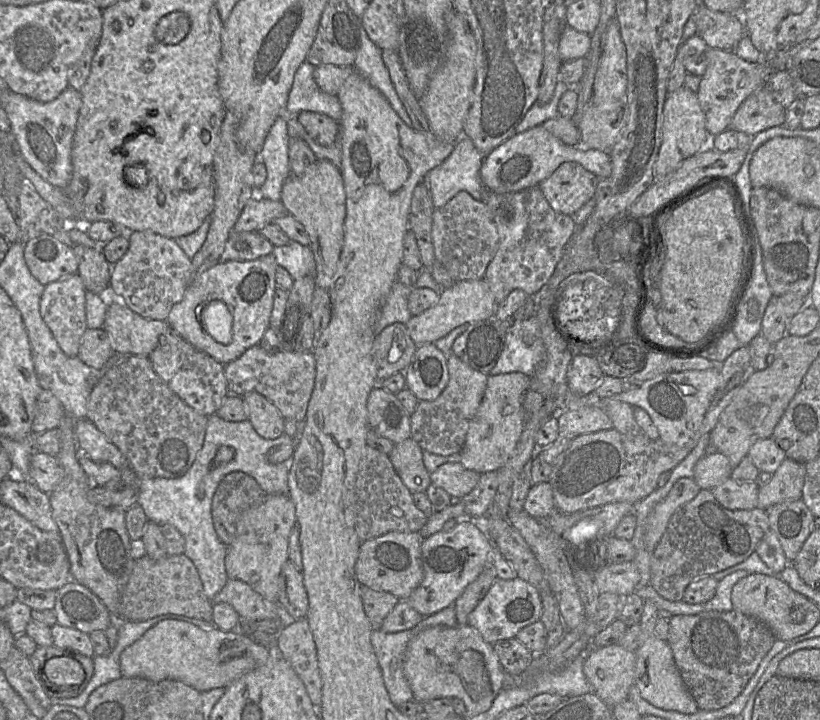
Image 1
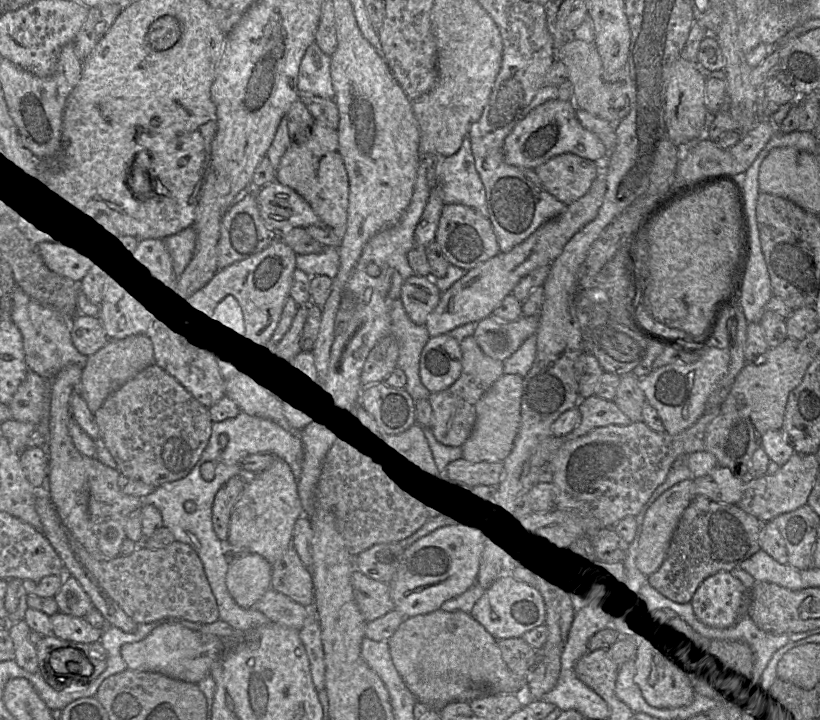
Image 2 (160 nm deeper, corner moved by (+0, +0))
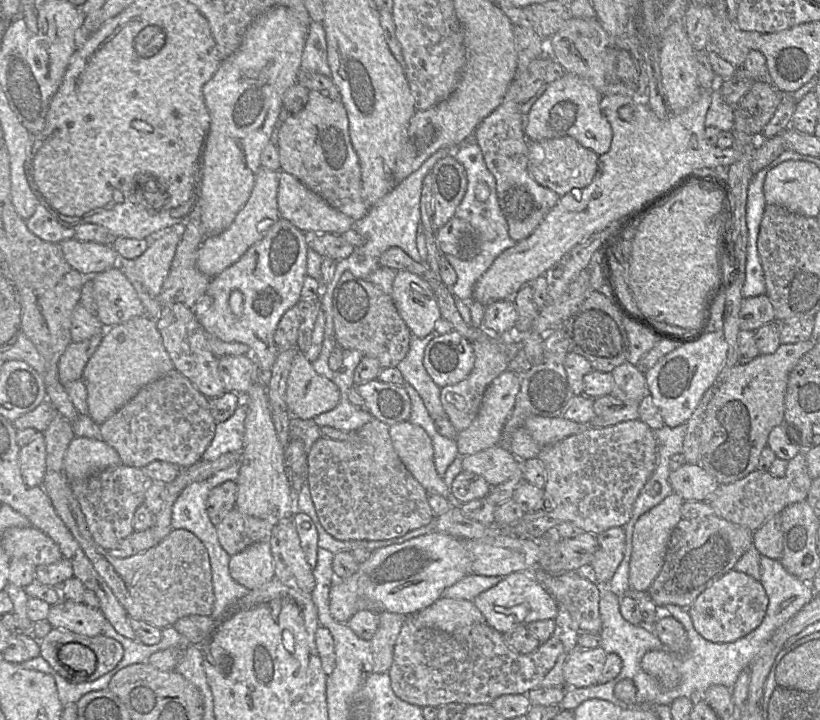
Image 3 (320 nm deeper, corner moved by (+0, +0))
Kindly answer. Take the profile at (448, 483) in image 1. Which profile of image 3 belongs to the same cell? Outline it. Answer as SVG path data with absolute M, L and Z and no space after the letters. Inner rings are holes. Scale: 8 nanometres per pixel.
M501 444L462 457L463 471L483 477L491 486L508 481L521 472L521 461Z

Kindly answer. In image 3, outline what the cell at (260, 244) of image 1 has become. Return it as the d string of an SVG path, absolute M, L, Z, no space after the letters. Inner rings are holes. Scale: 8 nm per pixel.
M260 166L250 197L237 213L232 224L219 235L204 238L197 256L197 268L201 273L214 278L236 263L250 247L262 240L280 217L277 204L278 186L279 171L270 171Z

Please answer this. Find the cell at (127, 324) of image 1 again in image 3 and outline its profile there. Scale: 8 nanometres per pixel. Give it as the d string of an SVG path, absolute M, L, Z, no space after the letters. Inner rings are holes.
M111 268L92 277L96 316L104 328L145 316L144 306L126 276Z

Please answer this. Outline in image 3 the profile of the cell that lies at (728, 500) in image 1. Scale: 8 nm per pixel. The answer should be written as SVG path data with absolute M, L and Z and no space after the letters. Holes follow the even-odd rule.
M689 463L671 471L669 482L673 491L684 501L705 501L720 485L698 464Z

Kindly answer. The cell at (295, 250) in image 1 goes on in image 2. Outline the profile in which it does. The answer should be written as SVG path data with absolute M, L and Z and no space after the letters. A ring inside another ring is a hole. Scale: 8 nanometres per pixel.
M323 246L320 253L296 255L296 269L308 276L325 275L334 279L339 268L339 252L336 247Z

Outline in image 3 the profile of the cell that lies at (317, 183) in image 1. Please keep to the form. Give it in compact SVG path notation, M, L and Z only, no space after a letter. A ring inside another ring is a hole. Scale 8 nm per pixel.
M311 90L308 95L305 107L297 114L289 115L279 130L277 147L280 170L295 177L332 208L355 222L362 219L369 209L361 197L361 169L350 141L346 110L340 100L332 100L318 91Z

